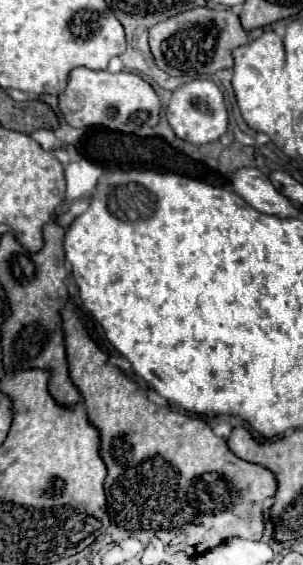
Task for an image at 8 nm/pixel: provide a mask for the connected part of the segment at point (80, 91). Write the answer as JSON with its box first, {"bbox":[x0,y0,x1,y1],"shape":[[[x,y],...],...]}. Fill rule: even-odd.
{"bbox":[59,68,161,134],"shape":[[[75,68],[65,92],[59,96],[59,108],[67,122],[75,128],[101,124],[111,130],[131,134],[141,126],[155,126],[159,122],[161,102],[153,86],[133,72],[111,74],[107,70],[95,72],[89,68]]]}

